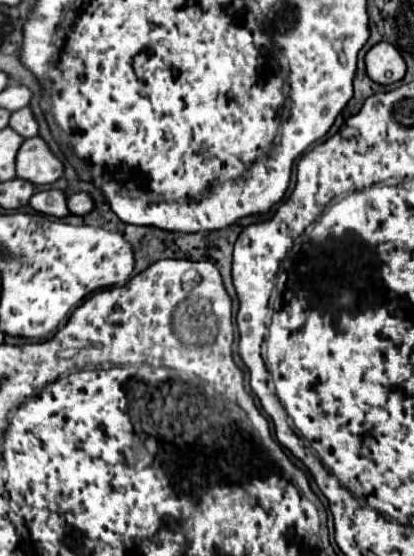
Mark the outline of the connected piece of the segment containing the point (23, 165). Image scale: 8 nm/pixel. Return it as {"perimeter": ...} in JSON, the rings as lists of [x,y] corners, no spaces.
{"perimeter":[[[27,138],[17,154],[17,178],[25,178],[37,186],[53,184],[63,176],[63,162],[51,146],[41,138]]]}

